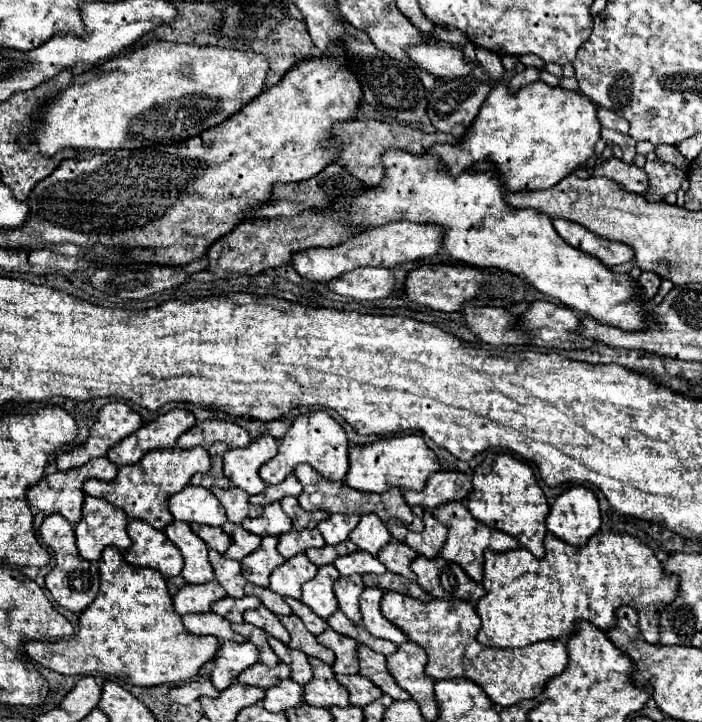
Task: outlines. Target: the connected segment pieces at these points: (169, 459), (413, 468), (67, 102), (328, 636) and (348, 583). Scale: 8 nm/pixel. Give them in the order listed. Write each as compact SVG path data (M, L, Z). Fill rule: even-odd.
M202 446L192 448L192 450L180 450L180 448L154 450L154 452L148 452L138 464L122 466L118 470L118 476L112 482L90 478L88 482L84 482L82 490L88 496L102 498L110 502L112 506L124 510L128 518L146 520L154 528L164 530L170 522L174 522L174 516L168 510L168 498L180 492L196 472L208 472L210 466L212 466L212 460Z
M418 434L390 436L390 438L380 438L376 442L370 442L370 444L352 446L348 458L350 458L350 470L344 482L350 488L362 490L362 492L382 494L386 486L396 486L402 490L420 490L424 488L428 476L440 470L434 450L430 450L424 438Z
M152 40L136 52L114 58L98 66L98 74L88 82L78 82L66 88L46 110L44 126L38 130L38 146L44 156L52 156L60 148L154 148L178 144L214 128L240 112L250 100L262 94L270 72L270 60L264 54L250 50L226 50L218 46L190 46L172 44L166 40Z
M328 628L326 632L320 634L318 642L330 650L334 650L336 654L336 662L332 664L332 670L336 674L356 674L358 672L358 660L356 660L356 652L358 652L358 642L352 638L346 638L338 632L334 632L332 628Z
M360 574L338 578L334 582L334 594L340 604L340 610L354 622L360 624L360 594L364 592L364 582Z

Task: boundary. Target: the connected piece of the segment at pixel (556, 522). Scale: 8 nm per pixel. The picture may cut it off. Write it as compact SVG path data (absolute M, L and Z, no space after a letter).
M572 486L550 506L546 518L548 532L560 540L582 546L600 528L600 508L594 492L584 486Z

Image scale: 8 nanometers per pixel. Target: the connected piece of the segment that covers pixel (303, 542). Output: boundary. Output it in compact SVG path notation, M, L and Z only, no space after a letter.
M314 528L314 530L290 530L286 532L284 536L280 536L280 542L278 542L278 550L282 556L286 558L292 558L300 552L306 552L308 548L322 548L326 542L322 538L322 534Z

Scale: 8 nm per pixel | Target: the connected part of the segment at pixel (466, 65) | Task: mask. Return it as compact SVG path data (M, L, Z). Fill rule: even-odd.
M424 44L408 48L408 58L416 64L418 70L426 70L440 78L458 78L470 76L476 64L464 56L460 48L440 46L440 44Z

